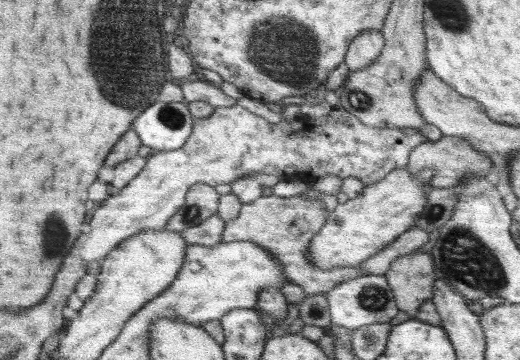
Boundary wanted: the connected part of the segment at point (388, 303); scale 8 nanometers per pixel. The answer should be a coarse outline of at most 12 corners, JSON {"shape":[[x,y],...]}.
{"shape":[[381,275],[326,293],[331,323],[354,330],[399,313]]}

